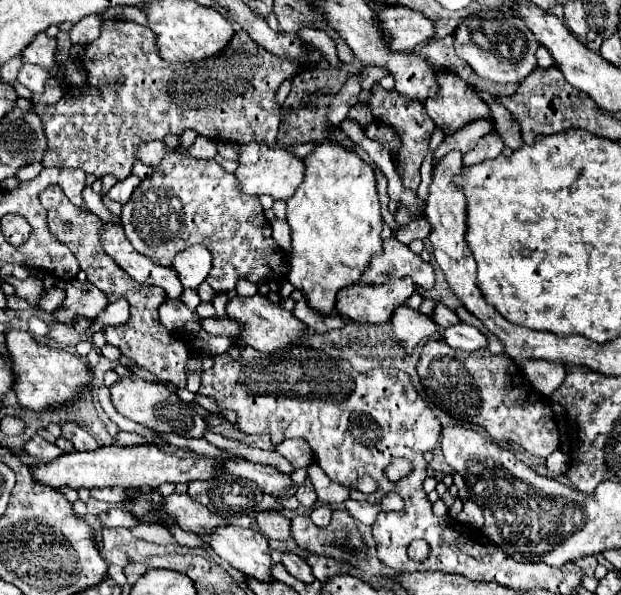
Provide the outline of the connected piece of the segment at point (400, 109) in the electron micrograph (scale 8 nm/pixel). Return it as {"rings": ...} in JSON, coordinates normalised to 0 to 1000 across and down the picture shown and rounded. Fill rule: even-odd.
{"rings":[[[604,143],[601,146],[601,163],[594,170],[594,180],[597,180],[597,190],[607,197],[607,200],[617,200],[617,203],[626,203],[623,210],[630,210],[643,234],[646,234],[646,250],[636,264],[636,274],[639,274],[639,284],[649,297],[649,311],[655,318],[671,318],[675,308],[678,308],[678,297],[675,297],[675,281],[678,274],[684,271],[688,257],[691,257],[691,234],[694,234],[694,224],[700,220],[700,210],[697,210],[697,200],[688,193],[684,187],[684,176],[675,173],[675,170],[652,170],[652,163],[646,163],[639,153],[620,153],[617,146]]]}

